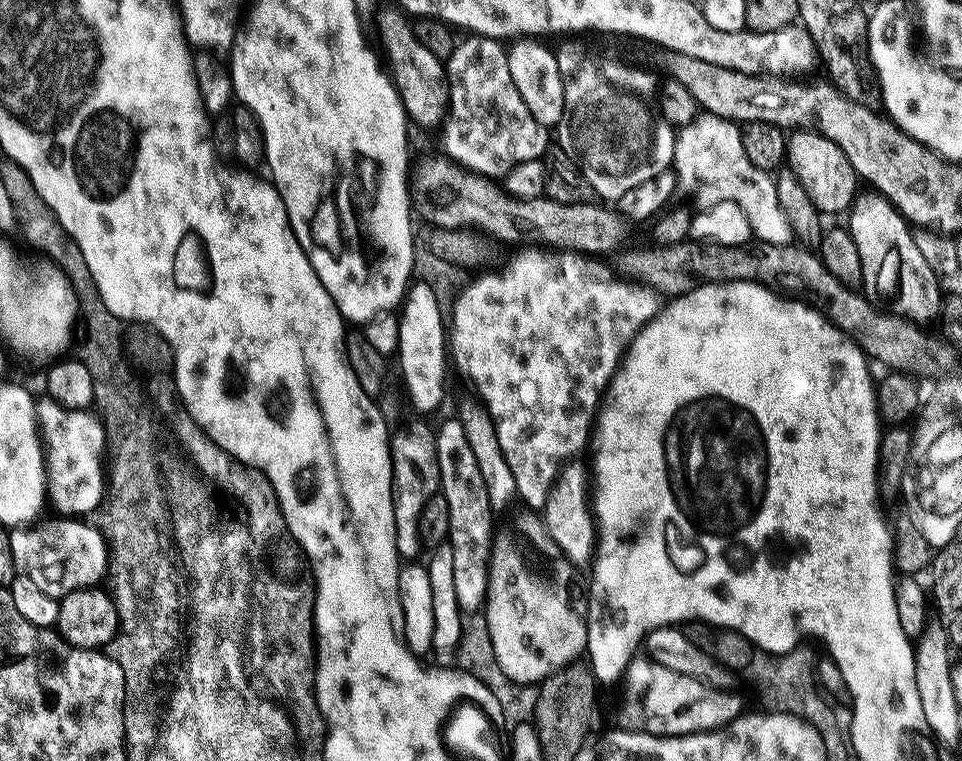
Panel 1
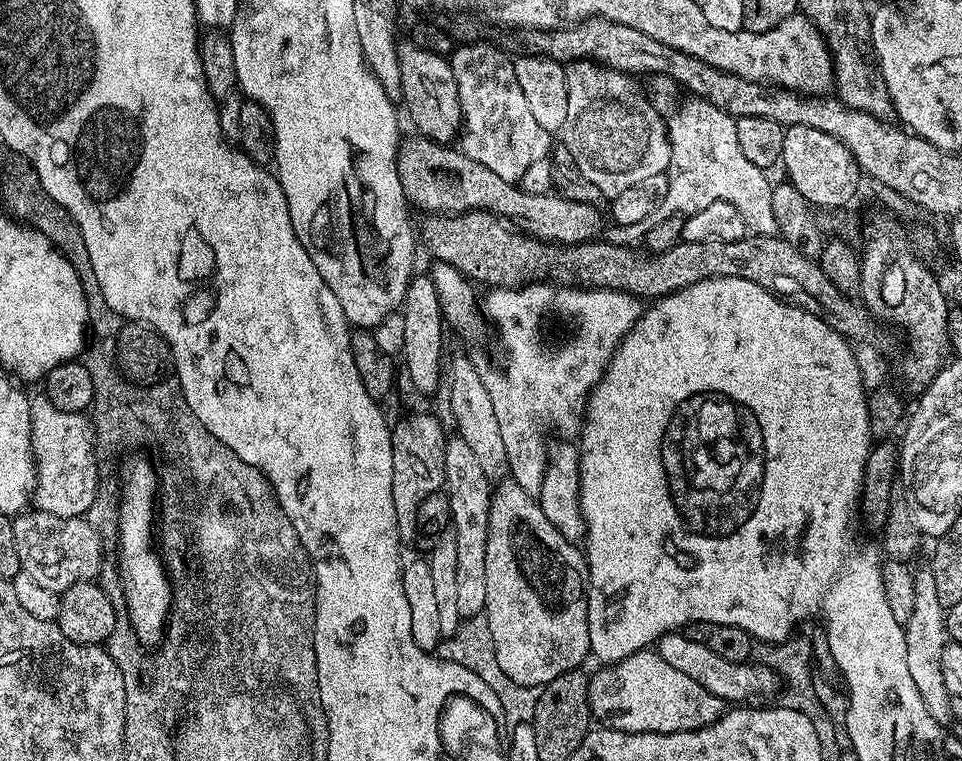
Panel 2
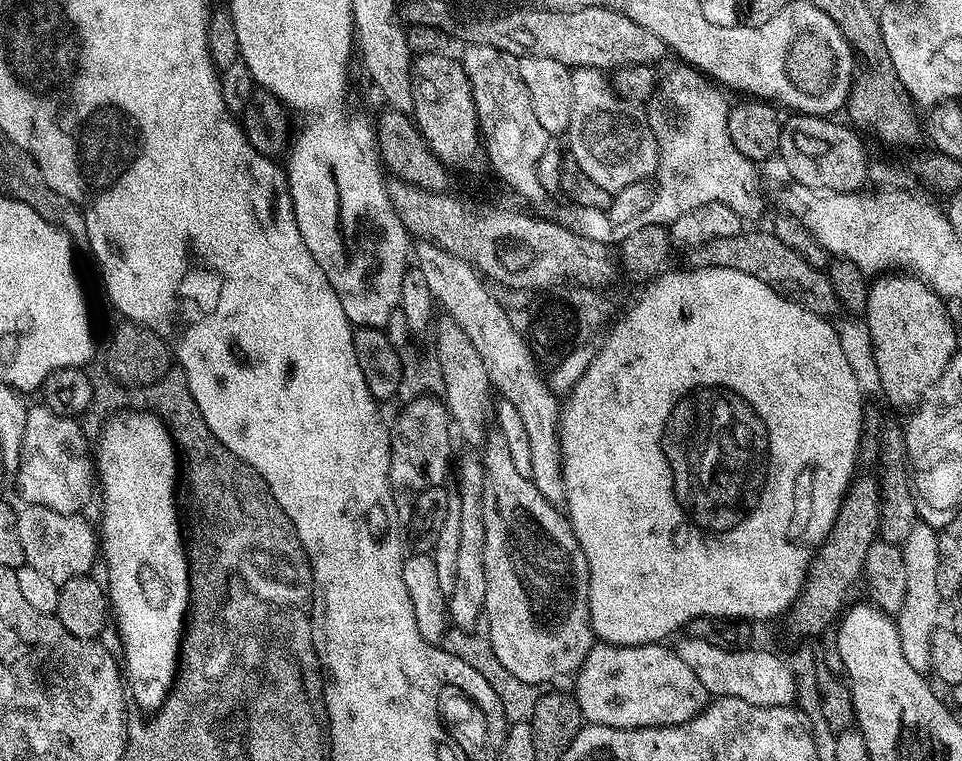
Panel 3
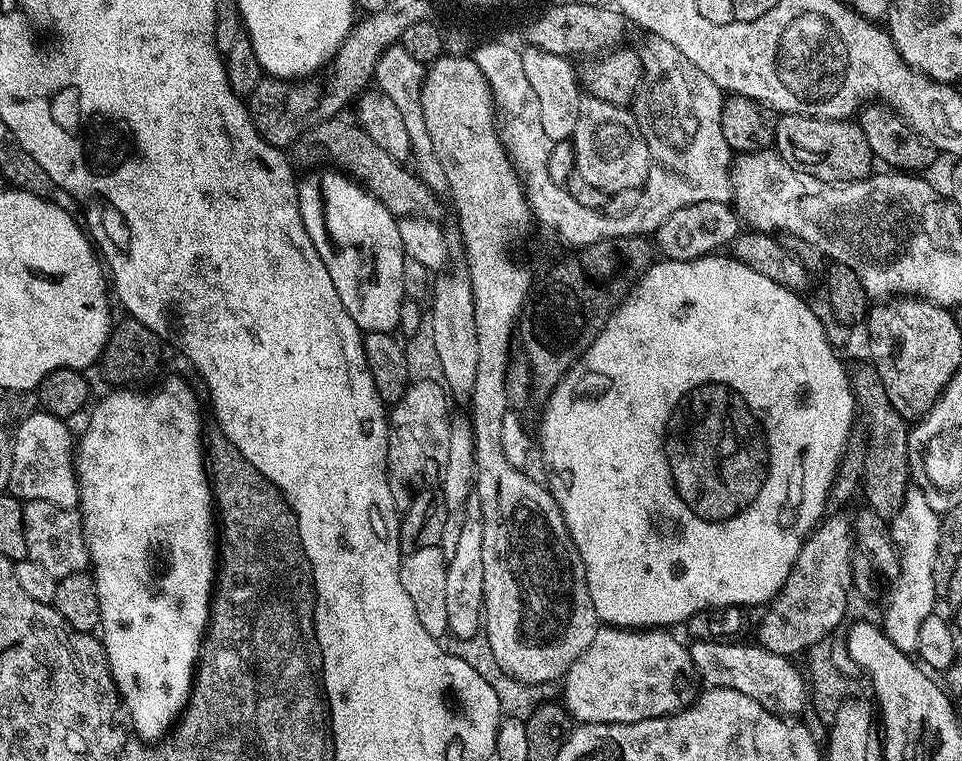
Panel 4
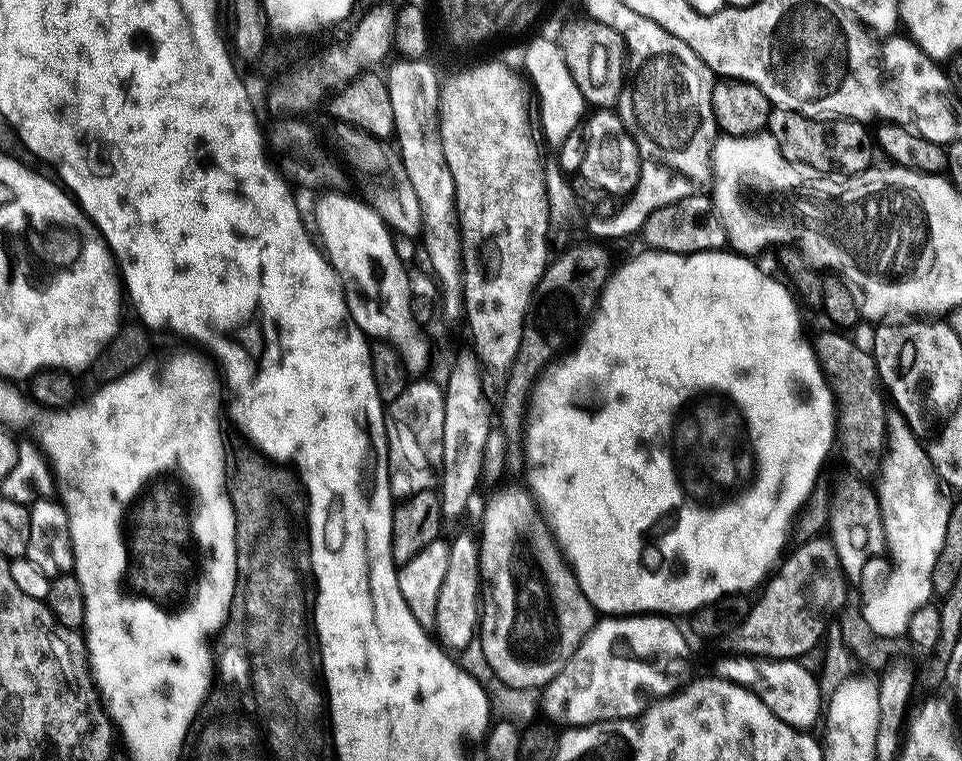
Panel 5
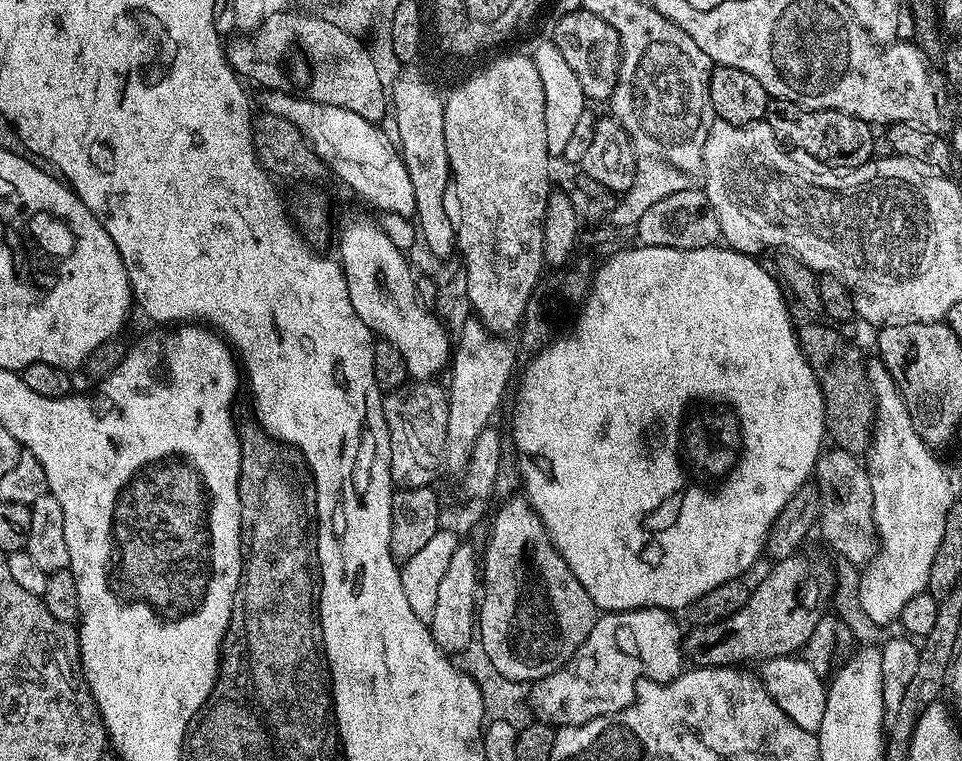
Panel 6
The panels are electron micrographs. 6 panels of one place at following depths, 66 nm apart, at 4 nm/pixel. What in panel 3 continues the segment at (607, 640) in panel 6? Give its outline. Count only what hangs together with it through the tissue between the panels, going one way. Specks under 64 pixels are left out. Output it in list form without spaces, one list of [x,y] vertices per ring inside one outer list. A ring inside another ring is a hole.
[[[603,642],[593,643],[592,649],[588,652],[588,657],[584,659],[578,671],[575,673],[576,689],[574,695],[578,706],[580,707],[581,717],[588,724],[597,724],[598,726],[610,726],[611,728],[661,728],[662,726],[674,726],[682,722],[690,722],[690,718],[697,716],[700,711],[707,708],[710,703],[710,694],[706,690],[706,686],[702,686],[702,682],[698,682],[698,677],[694,675],[694,670],[690,670],[690,666],[686,666],[686,662],[682,662],[679,651],[672,652],[663,643],[650,644],[641,642],[638,646],[622,646],[617,648],[615,644],[605,644]]]

